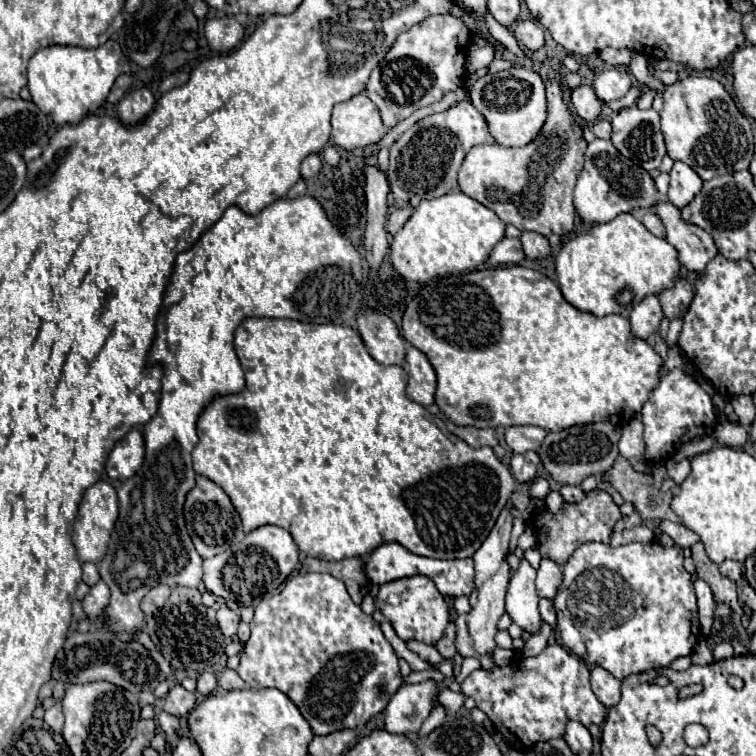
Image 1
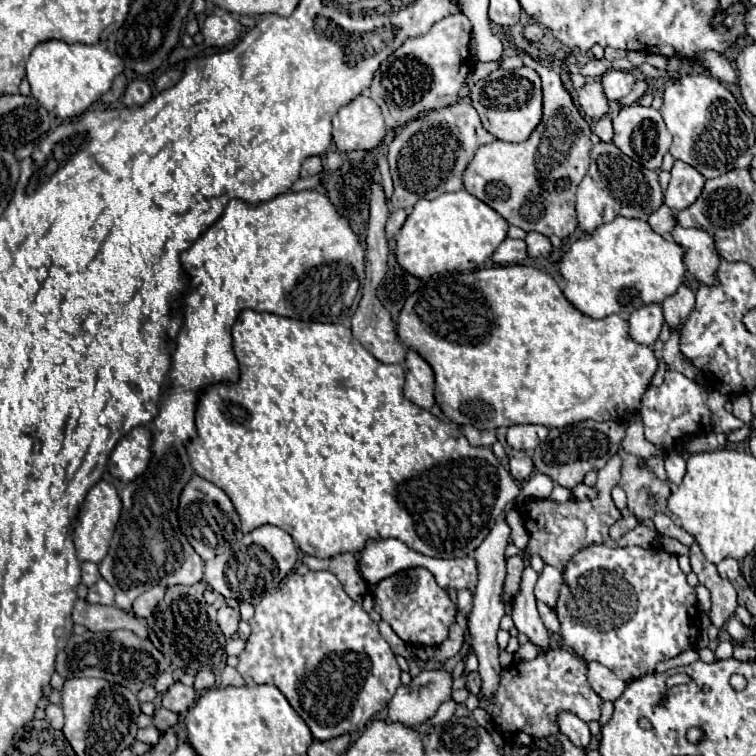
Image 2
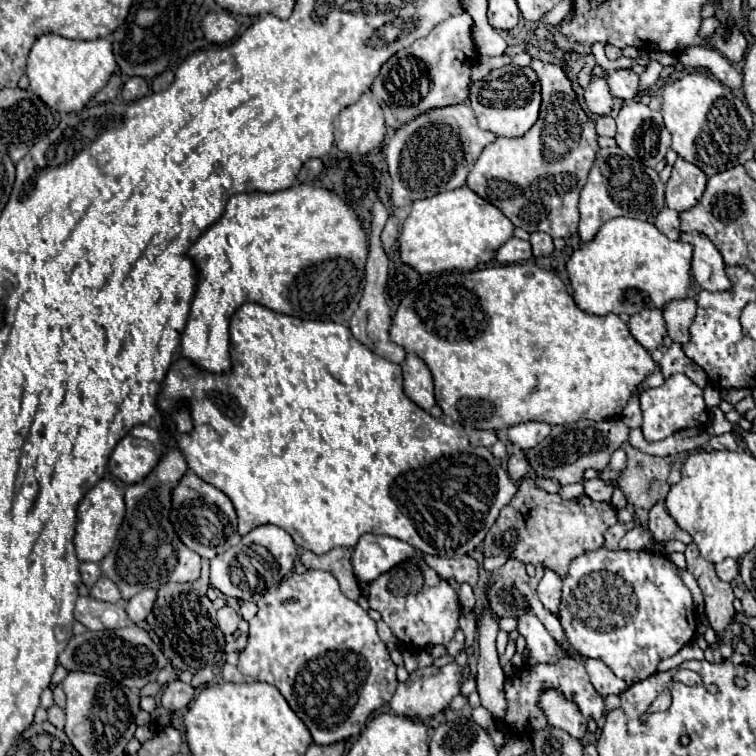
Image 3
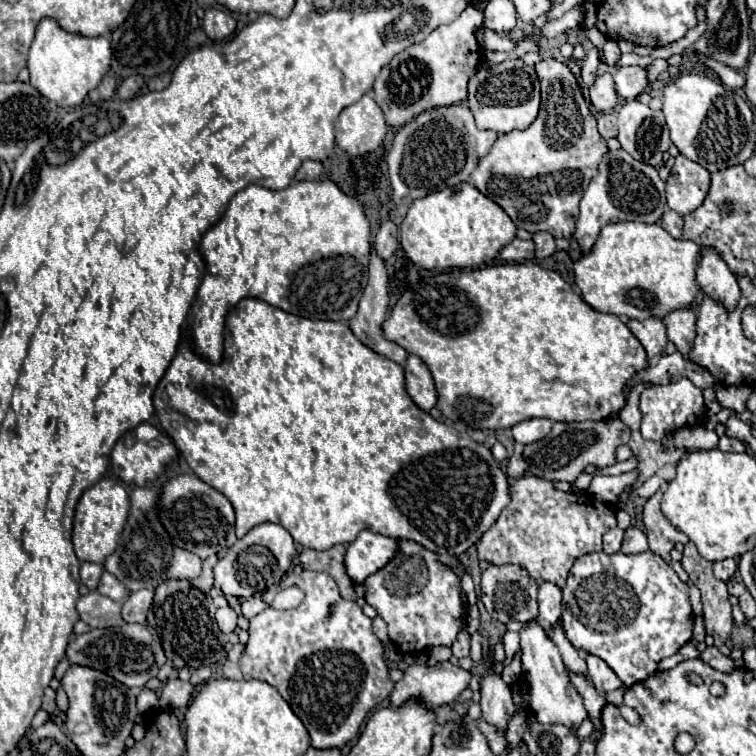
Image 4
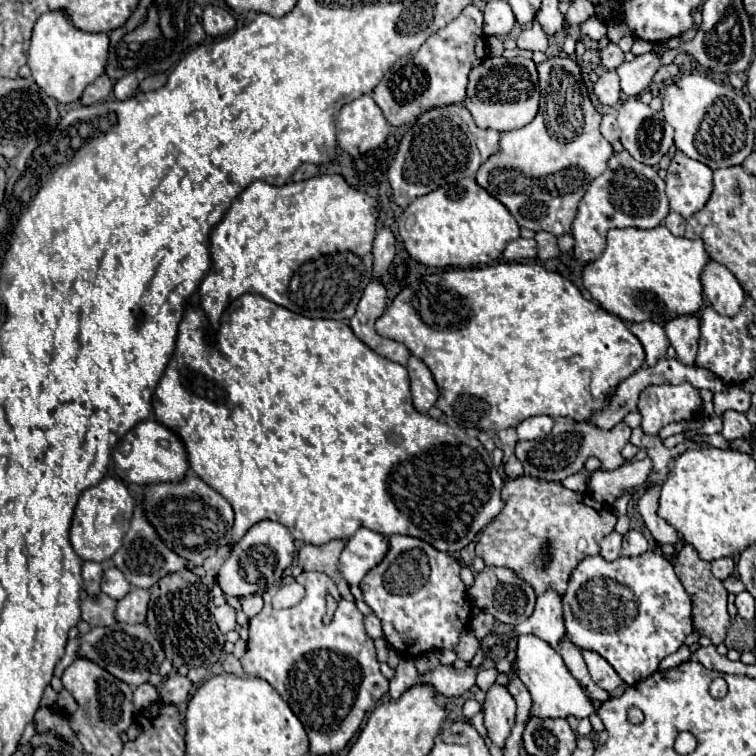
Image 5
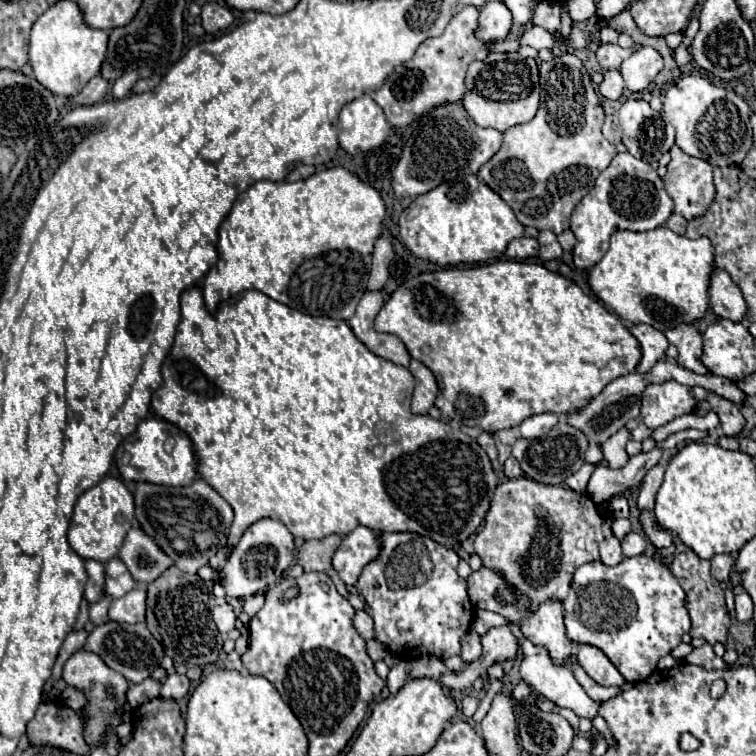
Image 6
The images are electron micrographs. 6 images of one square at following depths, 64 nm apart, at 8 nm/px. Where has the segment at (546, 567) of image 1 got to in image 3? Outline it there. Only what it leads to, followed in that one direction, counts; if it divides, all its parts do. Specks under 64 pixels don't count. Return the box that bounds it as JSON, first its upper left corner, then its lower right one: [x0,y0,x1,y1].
[538,570,562,614]

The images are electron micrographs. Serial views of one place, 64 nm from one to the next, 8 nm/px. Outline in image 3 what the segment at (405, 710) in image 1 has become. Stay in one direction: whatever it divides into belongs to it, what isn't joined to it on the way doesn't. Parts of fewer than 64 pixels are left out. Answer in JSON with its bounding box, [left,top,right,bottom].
[390,662,460,720]

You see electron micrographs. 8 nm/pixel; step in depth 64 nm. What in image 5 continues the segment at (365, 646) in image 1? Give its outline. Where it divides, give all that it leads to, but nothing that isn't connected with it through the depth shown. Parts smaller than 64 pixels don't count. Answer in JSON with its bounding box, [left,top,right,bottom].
[240,572,390,754]

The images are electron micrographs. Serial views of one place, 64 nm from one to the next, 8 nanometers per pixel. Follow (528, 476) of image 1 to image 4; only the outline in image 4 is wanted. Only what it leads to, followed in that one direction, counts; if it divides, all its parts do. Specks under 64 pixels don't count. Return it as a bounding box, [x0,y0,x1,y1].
[506,450,526,480]

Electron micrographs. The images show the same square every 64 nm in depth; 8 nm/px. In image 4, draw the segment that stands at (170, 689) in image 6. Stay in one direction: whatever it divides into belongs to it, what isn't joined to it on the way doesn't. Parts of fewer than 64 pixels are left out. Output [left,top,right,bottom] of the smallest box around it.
[160,678,194,710]

